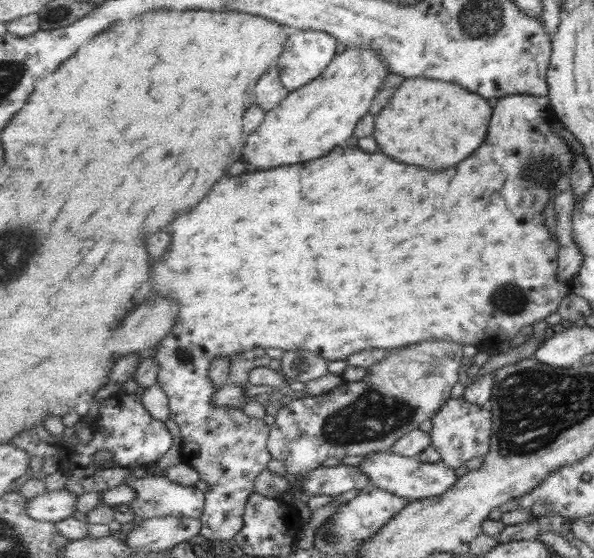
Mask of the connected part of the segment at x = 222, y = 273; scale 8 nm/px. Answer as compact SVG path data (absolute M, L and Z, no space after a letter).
M520 93L499 98L494 100L493 103L493 116L490 122L489 133L484 140L484 145L482 145L482 147L480 147L480 149L478 149L472 157L468 157L466 161L462 161L462 165L458 165L458 169L456 169L456 167L452 167L452 169L442 171L442 173L440 173L440 171L430 171L430 169L424 169L424 167L398 163L398 161L394 161L392 157L388 157L386 153L368 153L360 148L359 145L352 145L351 147L349 145L340 145L337 148L334 148L328 155L314 160L305 161L305 163L298 163L290 166L284 165L276 167L272 170L252 171L249 172L250 175L246 175L246 177L242 175L242 177L234 177L234 179L230 179L230 181L228 181L228 179L222 179L222 181L218 181L218 185L214 185L214 193L210 193L210 197L206 197L206 201L202 201L202 205L198 205L198 215L196 215L196 209L190 209L190 211L182 213L182 217L178 217L178 221L174 221L174 225L170 225L168 233L172 233L172 235L174 235L174 239L172 239L172 247L170 247L170 253L164 257L164 261L158 261L158 265L154 265L154 269L158 269L158 277L156 277L158 287L156 287L156 291L160 289L160 291L162 291L162 295L172 295L172 297L180 299L180 301L182 301L182 315L178 315L178 319L176 319L178 320L178 323L176 323L176 327L172 329L172 333L170 333L170 335L166 335L166 337L160 341L158 347L154 348L155 354L152 358L154 358L154 360L158 360L158 362L160 362L160 366L162 367L157 382L159 382L160 387L163 389L169 400L169 410L171 412L169 418L178 425L181 432L182 461L190 464L194 467L194 469L197 469L201 479L210 485L210 490L204 492L204 513L202 513L202 515L198 518L202 521L202 531L200 531L201 542L212 542L215 539L218 541L230 541L230 539L235 539L237 533L240 532L242 527L245 525L245 508L247 507L250 496L252 496L255 492L256 479L258 479L258 476L264 470L268 469L268 463L270 463L273 459L273 455L270 454L269 451L271 425L268 425L264 419L257 419L256 417L247 415L240 409L240 407L217 407L217 405L215 405L217 390L214 389L213 380L210 378L210 360L216 359L220 356L232 358L243 355L243 353L249 354L253 347L262 347L264 349L272 347L282 349L285 352L306 349L310 352L324 356L324 358L328 359L328 361L338 361L338 359L346 359L346 357L360 353L361 351L364 351L364 349L368 349L368 347L378 347L378 349L398 349L408 347L410 343L416 343L416 341L420 343L420 341L436 341L436 339L456 341L456 343L462 345L473 345L480 352L495 352L498 345L502 345L502 343L506 343L506 341L514 339L514 337L522 331L522 327L526 327L526 325L532 326L536 323L536 321L544 321L544 319L548 319L552 313L557 313L558 309L560 309L562 300L569 296L571 291L570 285L568 283L565 284L558 281L558 255L560 255L558 235L556 235L555 232L552 233L552 229L546 225L546 217L544 217L544 211L546 211L546 207L548 207L548 203L550 203L550 199L552 199L554 195L552 195L546 187L542 187L542 185L540 185L540 181L538 181L538 185L534 185L534 181L530 181L530 179L522 179L522 177L526 177L526 165L528 165L528 161L530 161L530 159L538 159L538 157L542 157L542 155L556 155L556 157L560 157L560 165L568 165L568 167L572 167L572 165L575 165L574 150L572 150L574 147L572 147L572 145L570 145L570 143L568 143L562 135L558 135L558 133L556 133L556 129L554 129L554 122L559 121L559 119L556 117L556 112L552 109L552 103L549 97L538 98L534 95Z

